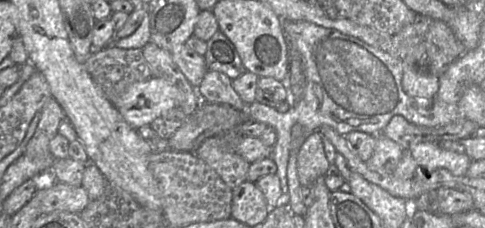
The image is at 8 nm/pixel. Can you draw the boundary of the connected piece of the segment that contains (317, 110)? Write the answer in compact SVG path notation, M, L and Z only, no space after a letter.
M282 21L284 33L288 43L289 74L281 81L287 89L287 102L290 106L286 112L260 102L248 104L247 113L256 122L262 122L272 127L277 135L272 146L271 158L277 165L276 174L279 177L283 195L278 204L289 203L287 167L289 161L289 147L291 132L294 125L302 127L303 135L307 138L312 132L328 125L345 135L351 131L363 131L368 134L378 134L385 128L394 116L402 116L407 121L420 126L440 126L463 118L457 104L446 103L431 98L432 104L427 107L415 107L416 97L409 96L402 87L404 65L402 61L391 54L368 45L359 38L344 34L338 30L319 26L308 21Z

